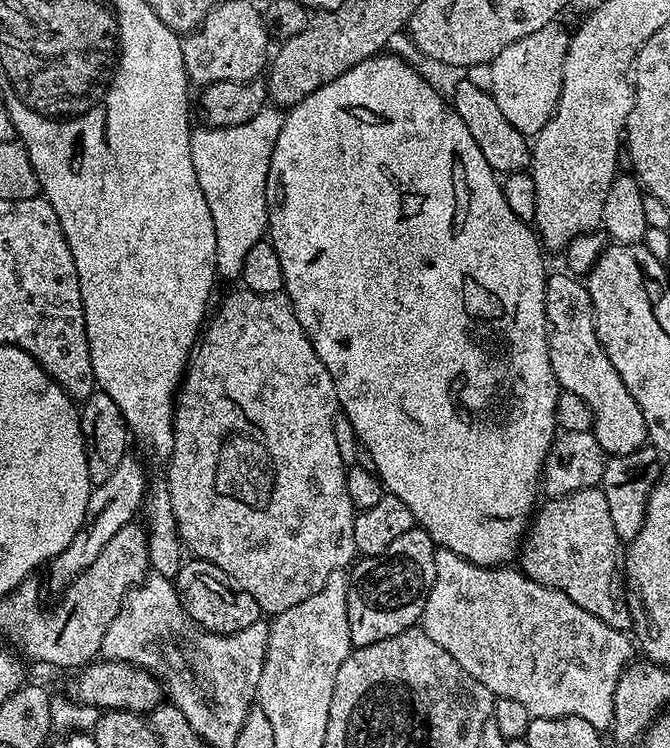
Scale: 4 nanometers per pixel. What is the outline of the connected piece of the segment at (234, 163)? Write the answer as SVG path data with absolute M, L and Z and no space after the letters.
M268 106L250 118L250 122L225 128L200 126L193 131L194 174L198 174L198 186L202 186L206 206L210 206L210 218L214 218L216 274L221 281L235 281L242 270L242 262L246 262L246 253L265 239L268 231L266 178L283 125L284 116L275 107Z

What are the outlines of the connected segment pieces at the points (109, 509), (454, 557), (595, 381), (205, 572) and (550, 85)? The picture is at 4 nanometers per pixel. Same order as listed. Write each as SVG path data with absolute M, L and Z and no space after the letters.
M135 454L124 456L118 470L114 470L114 474L110 474L110 478L106 478L106 482L93 487L90 502L86 502L86 518L82 522L78 534L74 534L74 538L70 538L70 546L66 546L66 550L62 550L62 554L58 554L55 560L47 565L47 591L49 588L50 591L56 592L55 594L63 593L64 589L69 588L86 569L94 566L94 561L109 544L110 538L114 538L114 534L118 534L118 530L122 530L122 526L133 523L137 519L149 487L150 479L148 480L148 476L144 473L144 468Z
M437 547L434 554L434 586L430 586L430 594L426 598L426 606L422 617L424 633L430 638L434 638L434 642L438 642L438 646L442 646L442 650L446 650L446 654L450 654L450 658L454 658L454 662L458 662L458 666L462 666L462 670L466 670L466 674L478 678L478 682L482 682L482 686L486 686L486 690L490 690L493 696L497 698L514 698L514 702L526 706L526 710L533 718L566 718L567 716L573 716L590 722L590 726L595 728L601 730L611 729L612 719L614 718L614 690L618 686L621 676L624 675L626 669L634 660L634 657L632 657L634 644L633 641L632 644L628 641L629 633L606 626L606 622L602 622L602 618L594 618L594 614L590 614L590 610L582 610L582 606L578 606L578 602L570 602L570 598L566 594L562 594L557 588L551 587L547 583L544 583L545 585L539 584L536 581L539 579L533 578L515 567L513 568L512 566L497 566L494 568L478 566L450 550Z
M562 270L548 276L546 318L550 366L554 370L554 378L563 391L578 394L592 411L591 431L596 435L598 446L602 446L608 456L630 454L645 447L648 431L642 410L638 410L638 402L630 398L630 390L626 390L622 378L618 378L618 370L610 366L610 358L606 358L598 342L590 294L575 275Z
M199 558L185 559L174 583L188 617L199 628L204 628L208 632L217 632L223 636L227 636L229 632L245 632L251 624L261 619L262 613L258 602L254 602L250 594L241 592L233 586L228 576L210 562Z
M547 24L518 42L512 42L489 64L492 79L489 92L510 124L525 136L535 136L540 132L552 117L561 96L564 56L570 36L559 24Z

